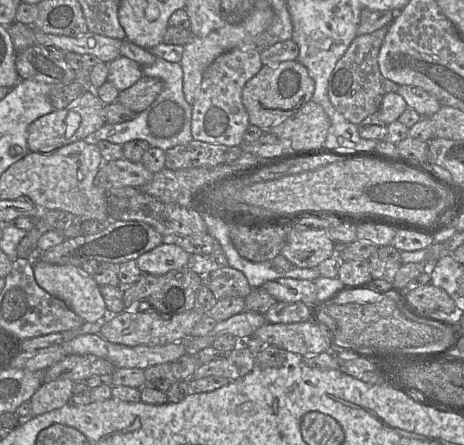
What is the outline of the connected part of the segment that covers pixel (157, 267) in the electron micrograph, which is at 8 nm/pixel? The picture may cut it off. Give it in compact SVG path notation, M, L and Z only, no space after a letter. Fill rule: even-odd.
M162 242L142 254L135 261L142 273L165 274L170 270L186 267L190 254L175 243Z

